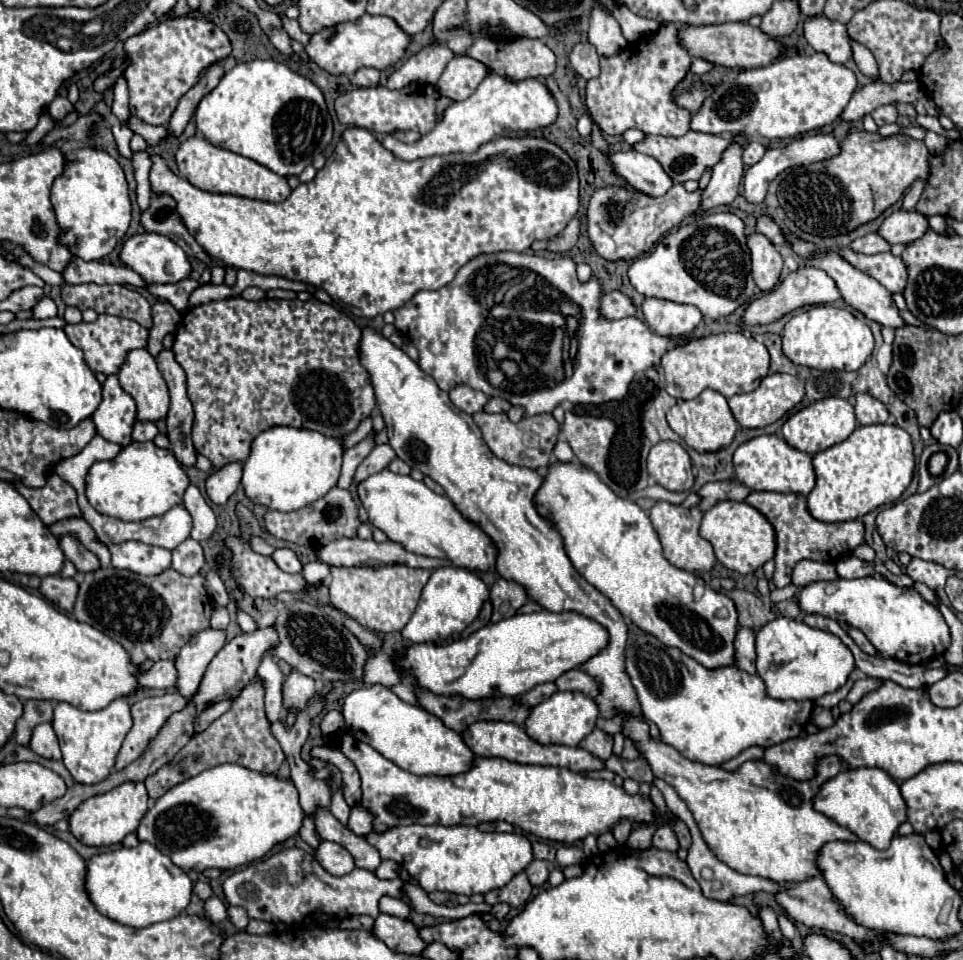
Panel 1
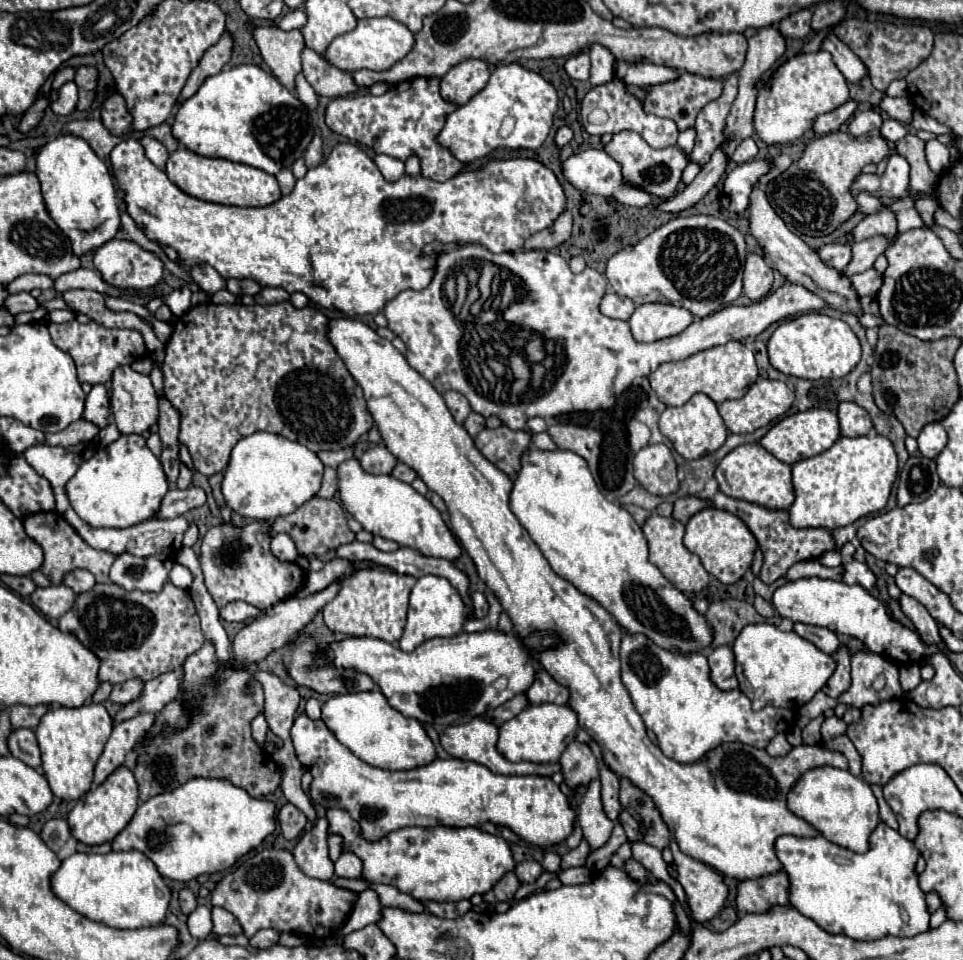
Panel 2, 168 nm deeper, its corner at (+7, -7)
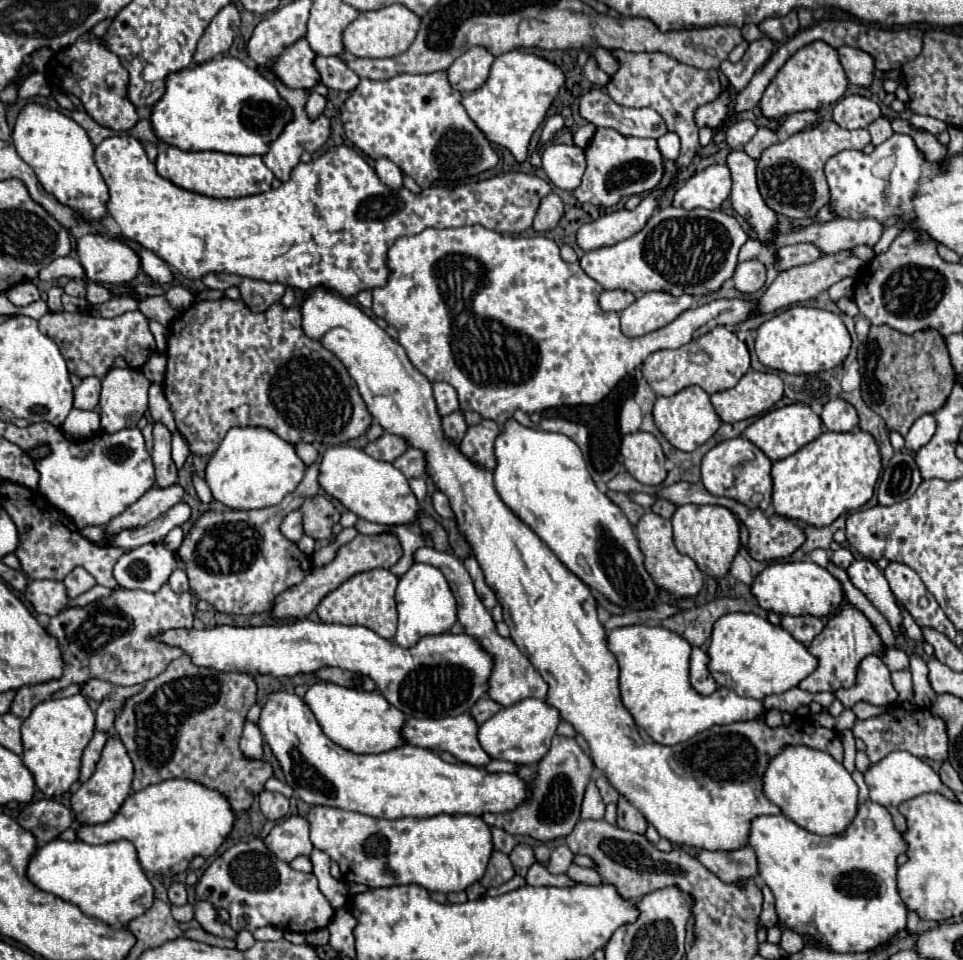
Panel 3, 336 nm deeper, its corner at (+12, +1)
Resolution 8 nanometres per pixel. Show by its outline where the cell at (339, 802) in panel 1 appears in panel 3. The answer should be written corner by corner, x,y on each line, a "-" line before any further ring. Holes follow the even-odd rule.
288,817
280,821
270,835
264,839
268,849
276,853
276,857
284,861
292,861
300,855
312,853
312,841
310,841
310,823
304,817

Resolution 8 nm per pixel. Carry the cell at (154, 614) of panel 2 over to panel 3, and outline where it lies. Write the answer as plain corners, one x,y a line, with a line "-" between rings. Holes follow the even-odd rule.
162,585
160,591
156,593
148,593
148,591
142,591
142,589
122,589
122,587
116,587
108,597
102,597
98,603
88,603
86,607
66,607
62,609
56,617
50,619
48,623
48,633
52,633
58,641
60,641
60,647
64,649
64,661
66,661
66,669
64,669
64,677
60,681
48,681
46,685
34,685
34,687
22,687
16,691
16,697
12,701
12,707
10,707
10,713
20,717
20,719
26,719
30,715
30,711
50,699
52,693
72,685
72,683
84,683
92,677
96,679
104,679
104,681
110,681
112,685
134,685
134,683
146,683
148,679
154,679
156,675
160,675
170,661
178,659
184,655
184,651
176,645
168,645
168,643
162,643
158,641
156,637
164,631
170,631
170,629
180,629
180,627
186,627
186,629
192,629
194,627
194,611
192,611
192,593
186,591
186,593
174,593
170,589
170,585

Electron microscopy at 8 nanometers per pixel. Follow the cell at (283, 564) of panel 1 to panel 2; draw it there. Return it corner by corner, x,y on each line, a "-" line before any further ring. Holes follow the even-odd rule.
277,533
271,539
271,551
277,559
281,561
295,561
297,559
297,549
293,545
293,539
287,533

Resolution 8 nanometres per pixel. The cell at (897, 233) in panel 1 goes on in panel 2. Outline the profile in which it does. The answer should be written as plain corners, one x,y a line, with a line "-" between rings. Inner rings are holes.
871,237
871,239
865,239
865,241
859,241
859,243
853,243
851,245
851,261
849,265
845,267
845,271
841,273
843,277
853,277
857,273
863,273
865,269
869,269
875,259
885,251
885,247
891,243
893,239
885,239
885,237

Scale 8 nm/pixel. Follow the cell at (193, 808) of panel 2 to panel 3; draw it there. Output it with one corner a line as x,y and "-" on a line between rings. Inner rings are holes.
168,779
168,781
162,781
160,785
150,785
142,791
128,795
112,821
100,823
100,825
80,825
78,839
84,843
94,843
94,845
112,843
120,839
132,841
138,851
138,859
144,871
152,871
160,875
176,875
176,873
186,871
194,857
198,855
202,855
204,859
212,857
232,833
234,821
236,821
236,813
232,811
230,801
220,791
208,789
206,785
196,783
192,779

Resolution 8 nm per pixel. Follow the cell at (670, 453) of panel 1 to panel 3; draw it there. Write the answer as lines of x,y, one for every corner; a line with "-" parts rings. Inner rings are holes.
630,433
622,439
620,453
628,473
644,485
662,485
666,479
666,457
652,433

